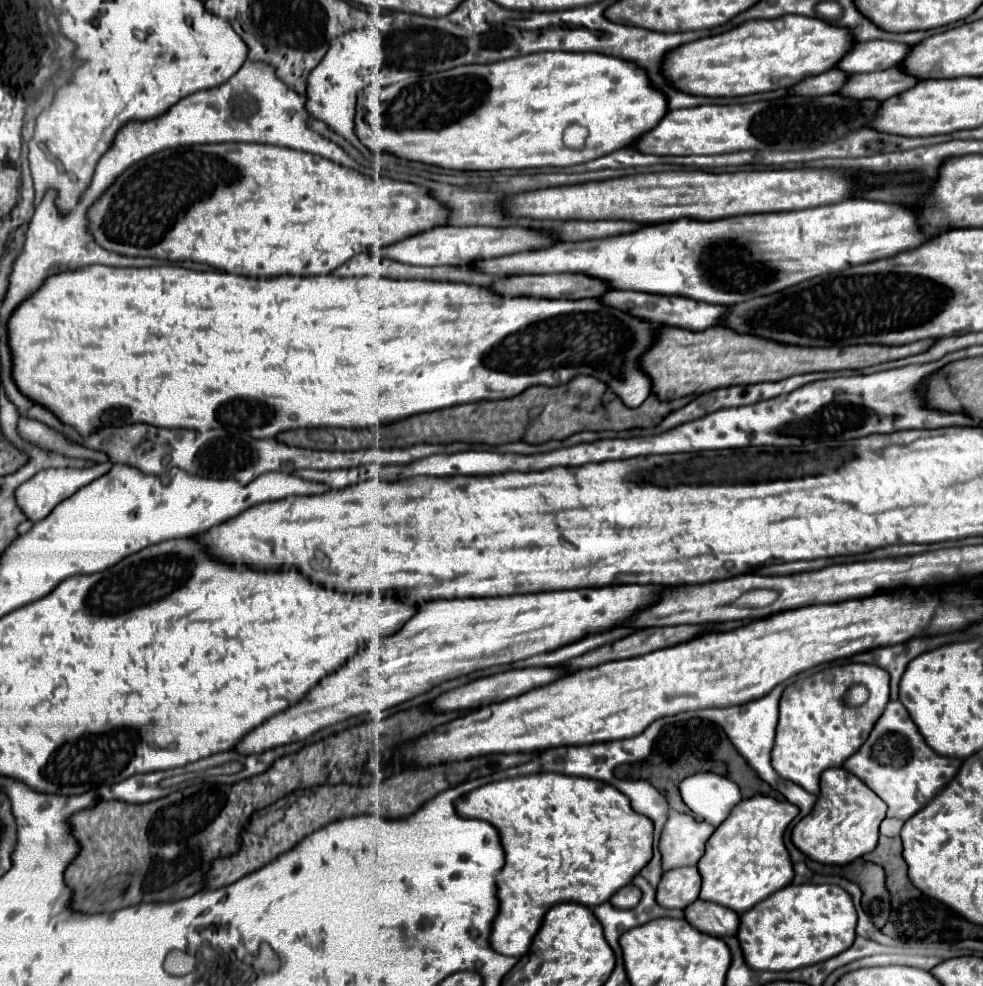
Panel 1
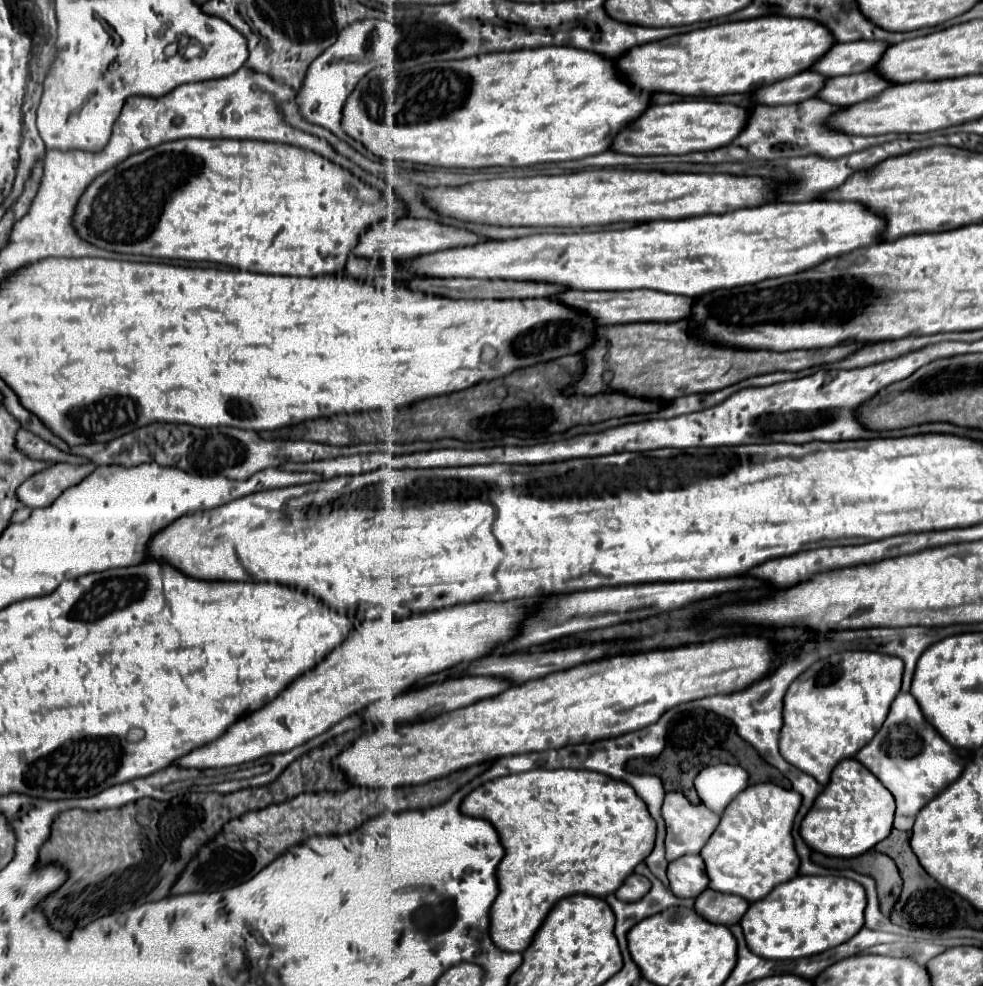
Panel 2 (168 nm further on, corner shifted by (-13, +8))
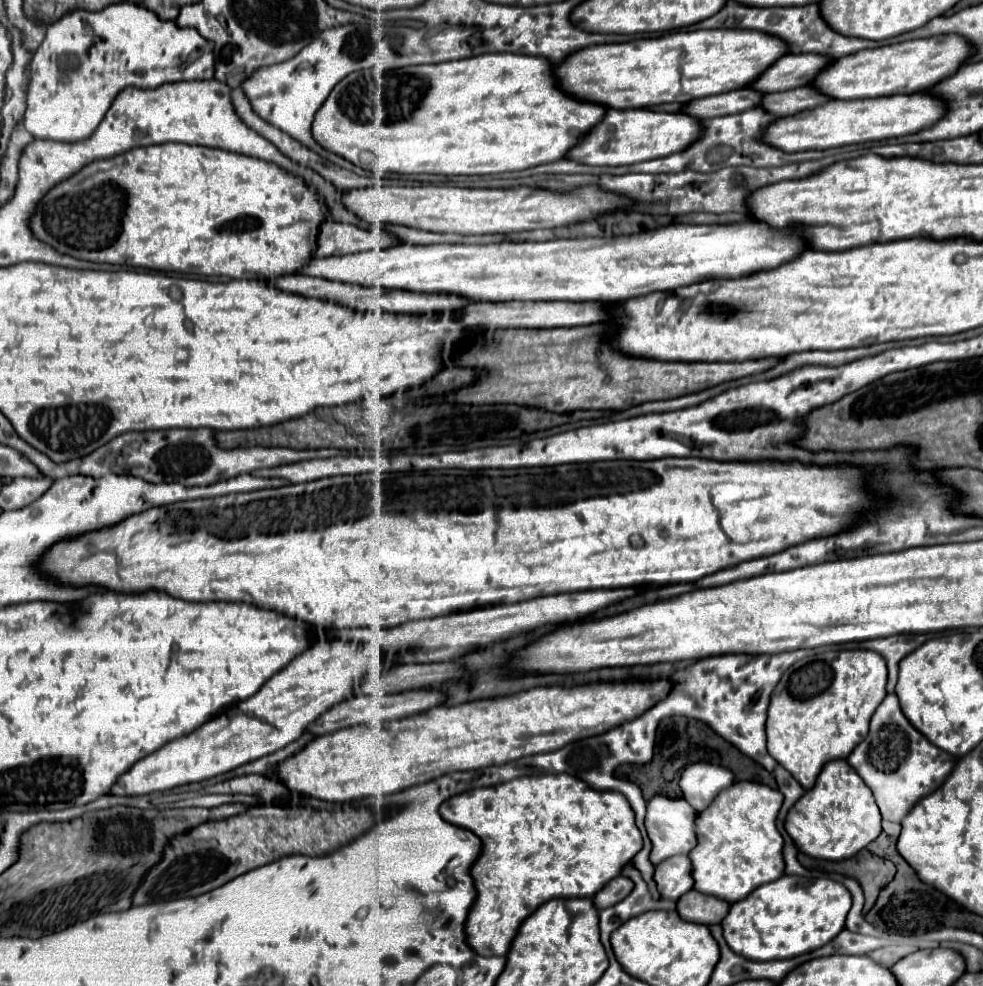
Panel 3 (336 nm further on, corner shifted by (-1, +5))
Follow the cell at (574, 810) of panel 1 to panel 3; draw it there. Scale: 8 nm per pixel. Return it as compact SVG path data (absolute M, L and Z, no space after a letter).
M545 774L545 776L523 776L523 778L515 778L511 782L505 782L505 784L497 784L497 786L489 786L489 788L473 788L473 790L467 790L467 792L461 792L449 800L445 800L441 804L441 810L439 810L441 818L459 826L459 828L465 828L465 830L471 830L473 834L477 834L483 842L483 848L481 848L481 854L479 858L475 860L473 868L471 868L471 876L475 880L475 890L477 890L477 898L469 910L469 916L467 916L467 922L465 922L465 934L467 934L467 944L473 948L475 954L479 956L505 956L509 946L511 946L511 940L515 938L517 934L517 928L521 926L521 922L531 916L543 902L551 900L551 898L591 898L595 892L599 892L611 878L619 876L621 868L639 852L641 848L641 832L639 828L635 826L635 816L633 816L633 810L629 806L629 802L625 800L623 794L619 792L597 792L593 788L589 788L583 780L575 778L575 776L569 776L569 774Z

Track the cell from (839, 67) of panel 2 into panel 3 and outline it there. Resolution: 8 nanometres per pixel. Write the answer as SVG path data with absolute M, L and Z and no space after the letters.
M785 54L785 58L775 60L771 68L763 72L763 78L755 78L755 82L751 82L747 88L767 94L807 86L811 78L815 78L819 70L829 62L829 58L817 54Z

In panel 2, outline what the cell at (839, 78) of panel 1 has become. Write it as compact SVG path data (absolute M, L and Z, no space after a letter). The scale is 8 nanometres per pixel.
M803 71L801 75L793 75L789 79L777 81L773 85L761 87L753 93L753 99L761 105L787 105L801 103L805 99L815 97L827 83L829 77L819 75L815 71Z

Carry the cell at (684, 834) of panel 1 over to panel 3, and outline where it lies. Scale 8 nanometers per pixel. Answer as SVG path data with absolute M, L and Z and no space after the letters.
M665 796L651 798L651 802L647 804L645 828L647 828L647 836L653 844L653 848L651 848L651 862L653 864L659 864L665 858L675 856L675 854L687 854L695 846L695 842L697 842L695 816L697 816L697 812L683 798L675 798L675 800L665 798Z

